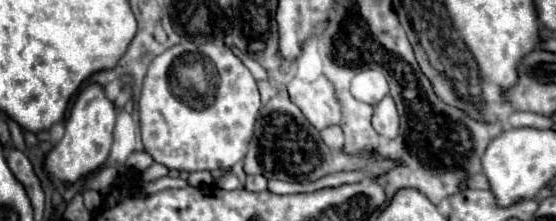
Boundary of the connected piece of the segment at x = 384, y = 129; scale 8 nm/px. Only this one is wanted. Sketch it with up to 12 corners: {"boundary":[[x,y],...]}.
{"boundary":[[392,96],[374,106],[372,126],[384,138],[398,136]]}

